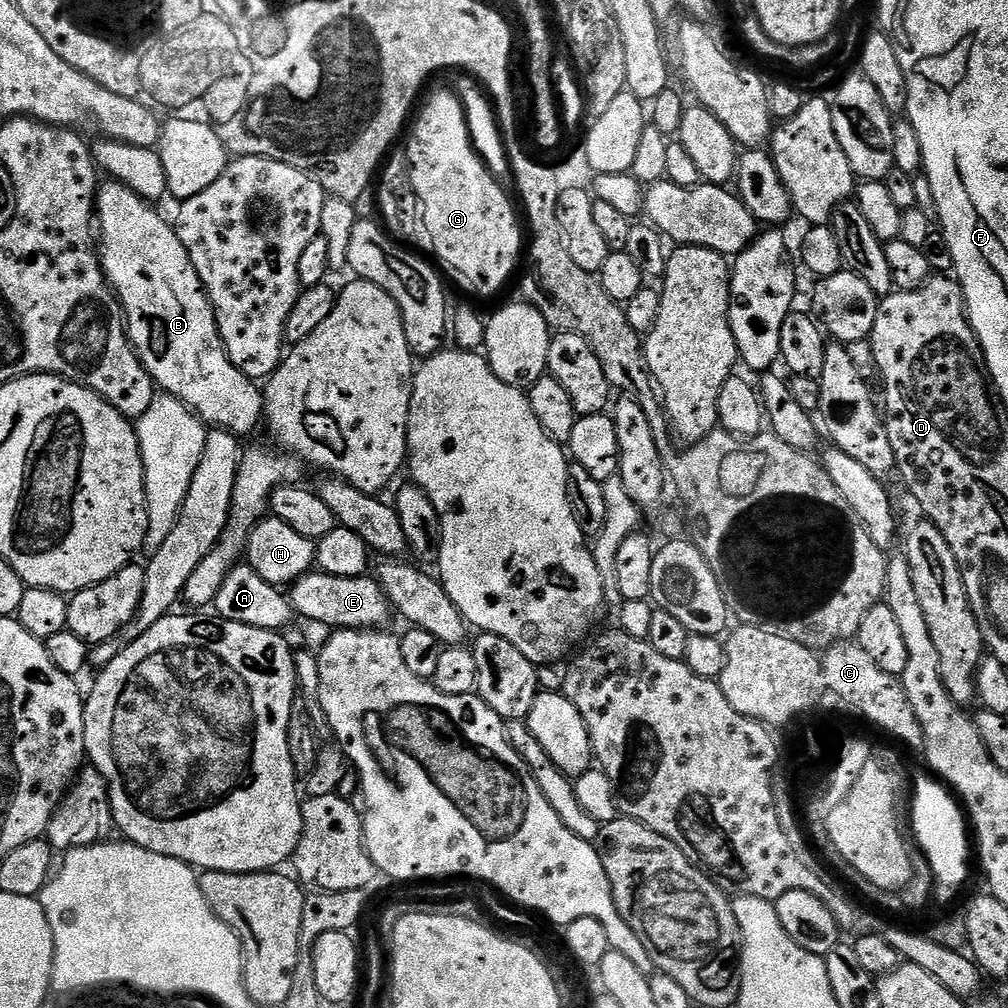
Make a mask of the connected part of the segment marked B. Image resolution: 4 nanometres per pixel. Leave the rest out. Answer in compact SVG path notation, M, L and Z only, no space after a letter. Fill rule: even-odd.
M108 182L108 185L101 187L96 193L95 215L98 217L98 255L100 257L100 267L104 270L104 277L108 279L108 287L112 289L117 301L119 311L122 313L122 319L128 334L128 340L132 344L132 348L138 354L138 358L142 362L142 366L150 374L153 384L161 393L178 398L182 403L196 413L205 425L212 428L222 428L226 432L232 433L237 438L245 438L256 427L261 427L263 397L259 387L248 377L243 376L239 370L230 362L230 358L224 352L224 347L220 341L220 335L216 329L216 319L212 313L212 303L209 302L207 294L204 292L203 286L200 284L198 274L194 270L194 266L190 262L190 258L186 254L186 250L182 246L182 242L176 236L175 227L171 223L168 224L155 212L153 205L147 200L141 200L140 197L133 194L125 184Z

